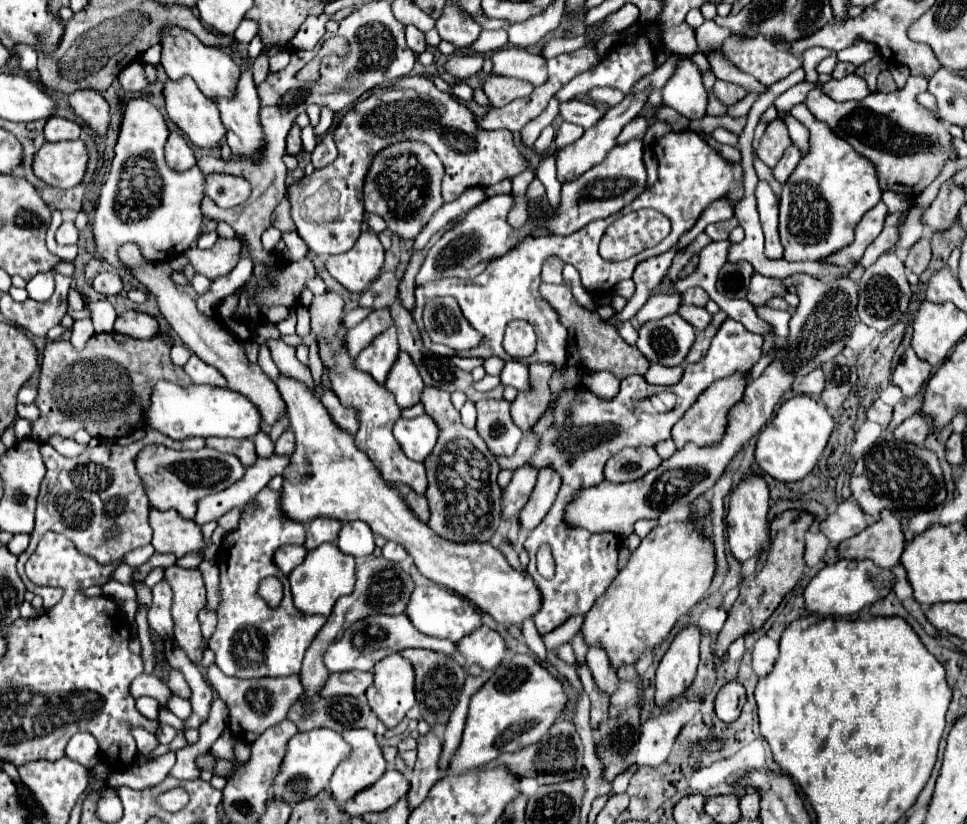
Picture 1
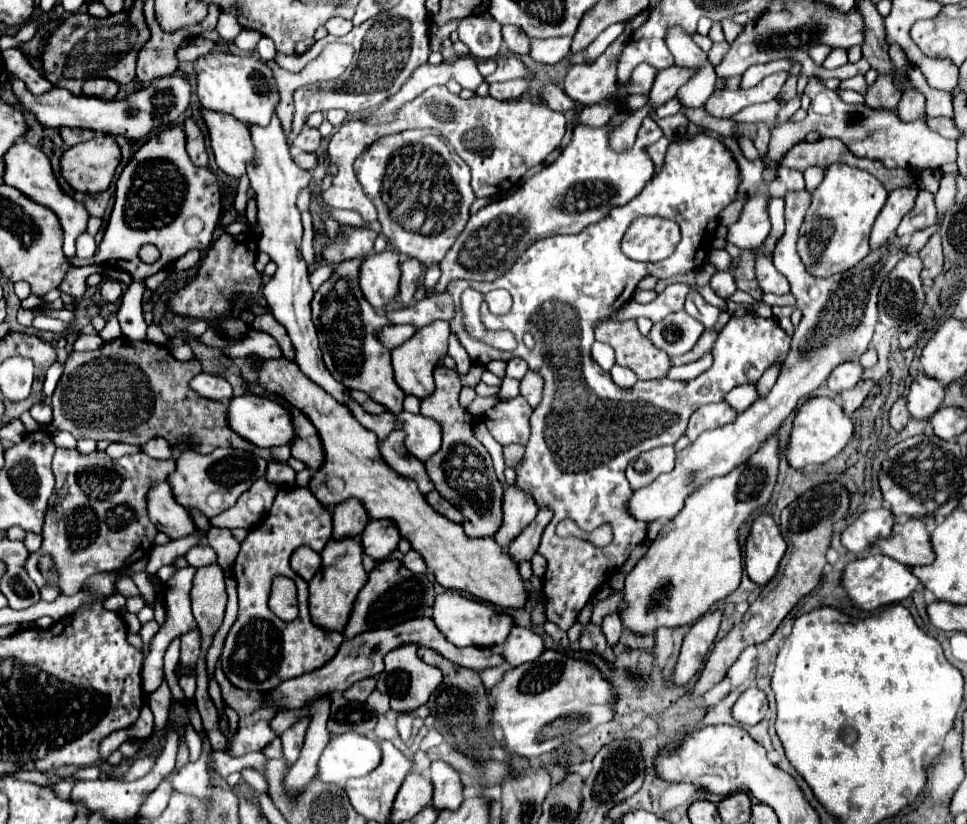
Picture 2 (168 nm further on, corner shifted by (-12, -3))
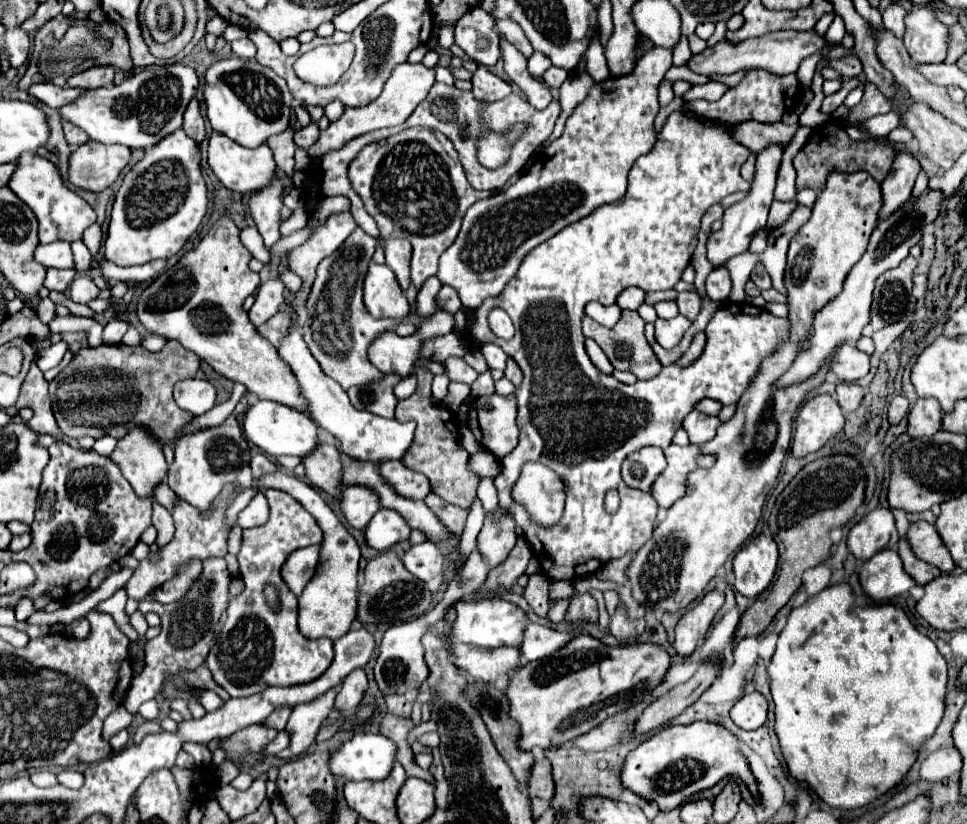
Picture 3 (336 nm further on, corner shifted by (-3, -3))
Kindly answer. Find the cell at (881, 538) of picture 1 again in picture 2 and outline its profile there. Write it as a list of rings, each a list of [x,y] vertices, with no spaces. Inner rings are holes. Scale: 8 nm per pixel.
[[[910,518],[904,524],[894,524],[892,534],[888,538],[872,542],[872,548],[878,548],[878,552],[910,568],[918,564],[930,564],[934,560],[926,524],[918,518]]]

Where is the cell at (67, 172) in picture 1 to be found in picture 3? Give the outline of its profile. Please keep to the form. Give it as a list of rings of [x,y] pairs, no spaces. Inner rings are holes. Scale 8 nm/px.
[[[87,142],[79,146],[69,160],[69,180],[83,190],[103,192],[123,172],[131,160],[131,148],[107,146],[99,142]]]

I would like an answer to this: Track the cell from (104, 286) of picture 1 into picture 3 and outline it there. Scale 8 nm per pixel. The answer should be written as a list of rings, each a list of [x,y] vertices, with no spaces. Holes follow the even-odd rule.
[[[77,276],[69,286],[69,298],[77,304],[87,304],[99,296],[99,288],[89,276]]]

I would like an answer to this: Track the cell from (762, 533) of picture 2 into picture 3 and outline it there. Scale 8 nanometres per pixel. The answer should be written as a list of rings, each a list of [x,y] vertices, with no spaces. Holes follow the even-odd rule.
[[[759,534],[733,560],[735,590],[747,598],[757,598],[773,580],[777,568],[777,544]]]

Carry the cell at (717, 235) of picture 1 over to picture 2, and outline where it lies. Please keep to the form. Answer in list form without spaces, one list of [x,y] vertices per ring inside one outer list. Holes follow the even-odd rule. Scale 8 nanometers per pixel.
[[[736,200],[736,202],[732,202],[730,206],[726,206],[726,208],[722,210],[722,214],[720,214],[720,224],[724,224],[724,226],[734,224],[734,220],[740,218],[742,208],[744,208],[744,200]]]

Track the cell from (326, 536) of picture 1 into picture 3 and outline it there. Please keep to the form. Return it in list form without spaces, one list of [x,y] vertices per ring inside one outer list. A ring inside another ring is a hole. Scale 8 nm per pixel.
[[[359,486],[343,488],[341,510],[351,528],[363,530],[379,508],[381,508],[379,496],[375,496],[371,488],[359,488]]]

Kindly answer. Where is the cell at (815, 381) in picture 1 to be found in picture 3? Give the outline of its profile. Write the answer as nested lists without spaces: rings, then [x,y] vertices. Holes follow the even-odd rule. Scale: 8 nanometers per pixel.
[[[849,342],[841,346],[841,350],[837,352],[837,356],[831,364],[831,372],[835,372],[839,376],[839,380],[845,380],[845,382],[855,382],[855,380],[867,376],[869,368],[871,368],[869,354],[857,350]]]

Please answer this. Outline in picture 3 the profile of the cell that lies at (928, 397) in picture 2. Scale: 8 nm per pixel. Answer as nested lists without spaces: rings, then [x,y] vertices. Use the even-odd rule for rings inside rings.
[[[919,398],[917,404],[909,412],[909,426],[907,434],[911,438],[921,438],[921,436],[935,436],[941,430],[941,408],[939,402],[935,400],[925,400]]]

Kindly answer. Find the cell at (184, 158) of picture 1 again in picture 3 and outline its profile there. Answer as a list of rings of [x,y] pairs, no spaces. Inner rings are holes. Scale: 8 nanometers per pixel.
[[[193,98],[185,110],[185,122],[183,122],[183,130],[195,138],[199,144],[207,138],[207,126],[205,126],[205,118],[201,116],[201,106],[199,100]]]

